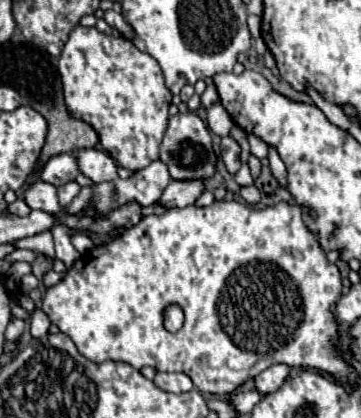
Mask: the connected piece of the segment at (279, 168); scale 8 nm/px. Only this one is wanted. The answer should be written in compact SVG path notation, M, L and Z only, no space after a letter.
M269 146L267 158L269 158L269 166L271 166L275 178L277 178L281 184L287 184L287 180L285 180L285 172L287 172L287 170L285 170L285 164L283 164L283 160L279 158L279 154L277 154L277 150L275 150L273 146Z

